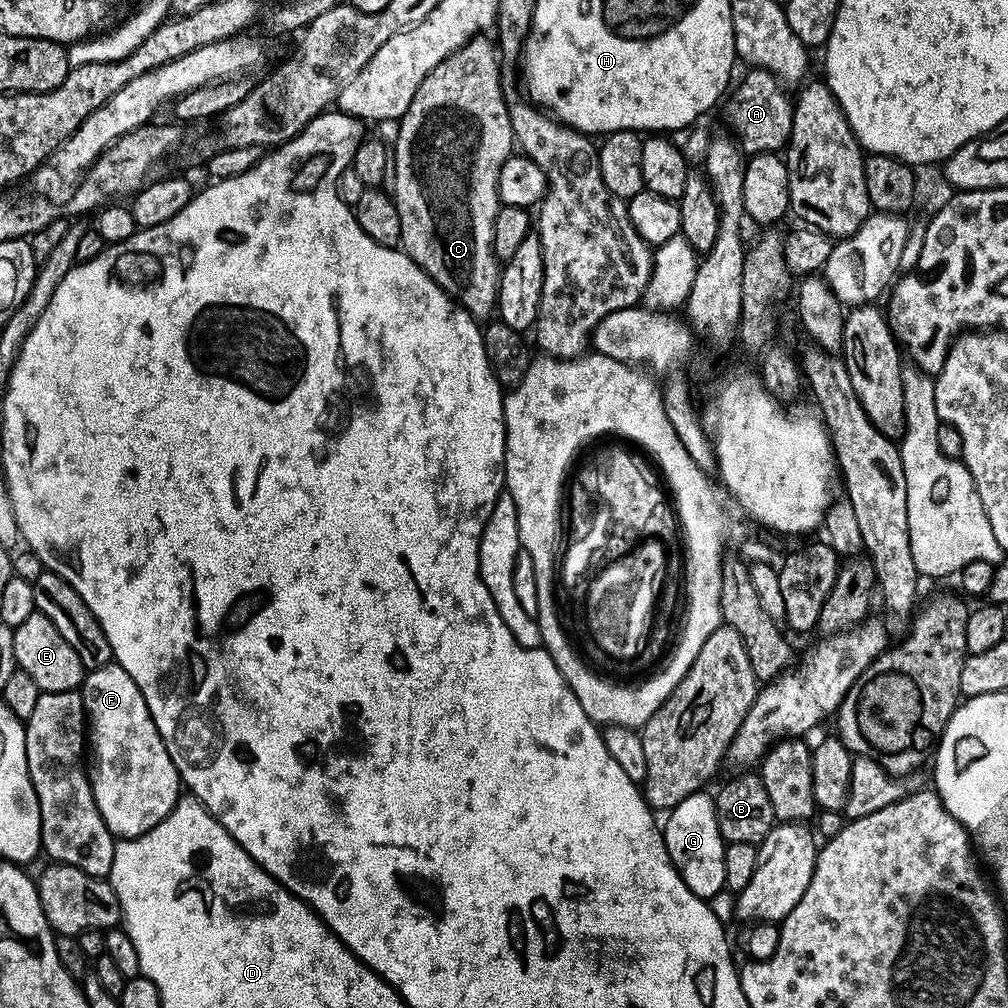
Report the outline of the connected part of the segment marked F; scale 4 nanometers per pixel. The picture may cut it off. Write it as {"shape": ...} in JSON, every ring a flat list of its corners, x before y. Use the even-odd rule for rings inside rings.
{"shape":[[120,664,91,669,78,691,84,699,86,740,96,747,96,772,94,768,90,779,98,814,102,814,102,822,113,836,133,840,172,813,182,795,180,775,158,734,158,726,154,726,142,690,134,686,134,678]]}

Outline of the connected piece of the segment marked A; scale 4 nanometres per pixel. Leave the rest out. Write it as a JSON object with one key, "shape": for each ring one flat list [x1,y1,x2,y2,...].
{"shape":[[749,67,744,81,727,97,728,124,731,135,749,157,759,152,779,153,787,145,792,129,793,101,786,93,785,85,764,68]]}

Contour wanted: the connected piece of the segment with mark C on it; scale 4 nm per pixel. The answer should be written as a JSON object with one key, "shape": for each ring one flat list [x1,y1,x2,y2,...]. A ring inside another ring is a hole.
{"shape":[[481,34,468,41,455,52,446,57,426,78,422,78,422,86,414,90,414,98,406,110,406,114,398,121,400,129,396,132,396,148,390,152,390,187,391,195,398,206,398,218,402,222,402,238,400,243,403,251,408,257,428,275,428,279,436,283,449,298,455,300,460,307,465,308,477,321,484,322,496,312,496,291,500,285,501,261,497,260,496,253,492,250,492,239,494,238,494,222,502,207,500,203,500,191,498,190,498,178,502,174,502,166,506,158,513,155,514,137,510,126,510,110,508,100,504,91,505,85,502,83,502,64,498,59,498,48,491,39,488,41,487,35]]}

